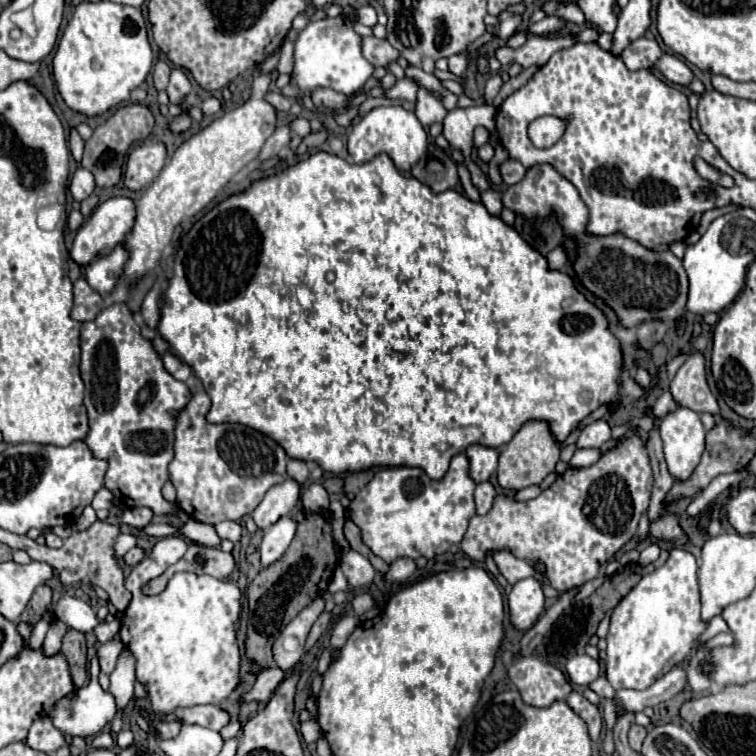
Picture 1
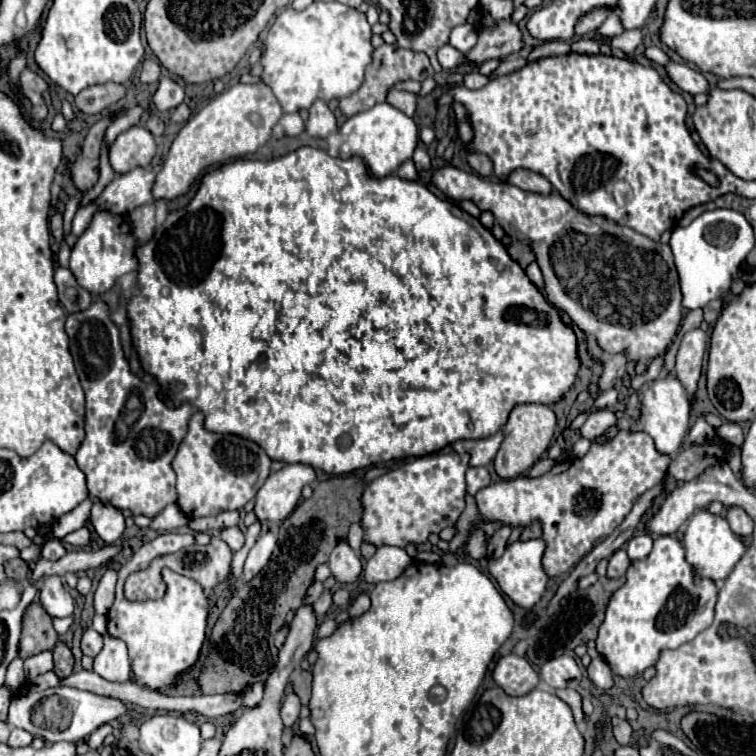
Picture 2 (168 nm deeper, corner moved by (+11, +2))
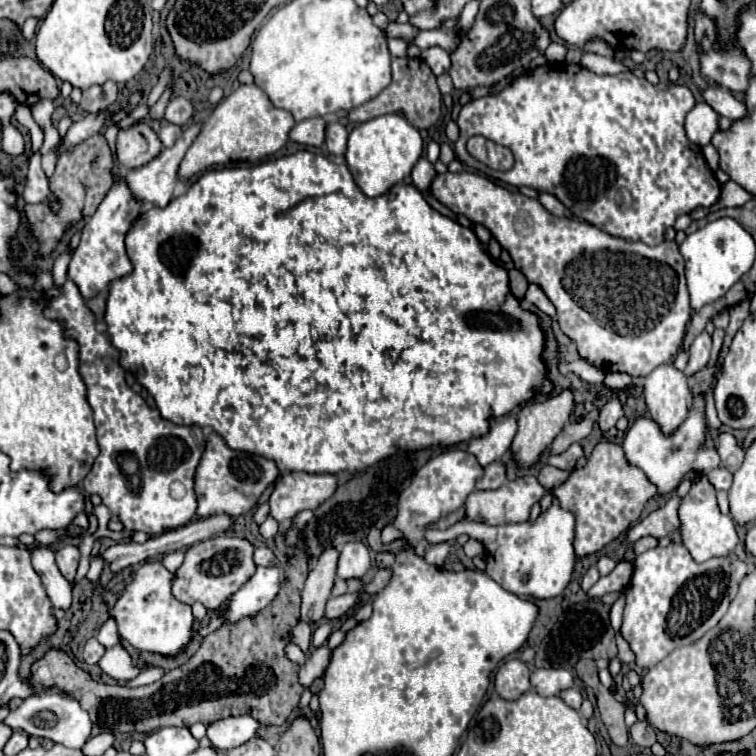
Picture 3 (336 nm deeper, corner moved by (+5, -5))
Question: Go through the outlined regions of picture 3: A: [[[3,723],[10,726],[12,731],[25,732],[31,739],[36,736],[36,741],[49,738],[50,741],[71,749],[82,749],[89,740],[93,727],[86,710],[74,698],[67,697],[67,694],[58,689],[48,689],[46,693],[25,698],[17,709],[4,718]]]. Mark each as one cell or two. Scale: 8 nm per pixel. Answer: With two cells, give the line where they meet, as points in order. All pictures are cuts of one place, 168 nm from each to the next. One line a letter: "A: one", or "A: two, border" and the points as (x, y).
A: one

